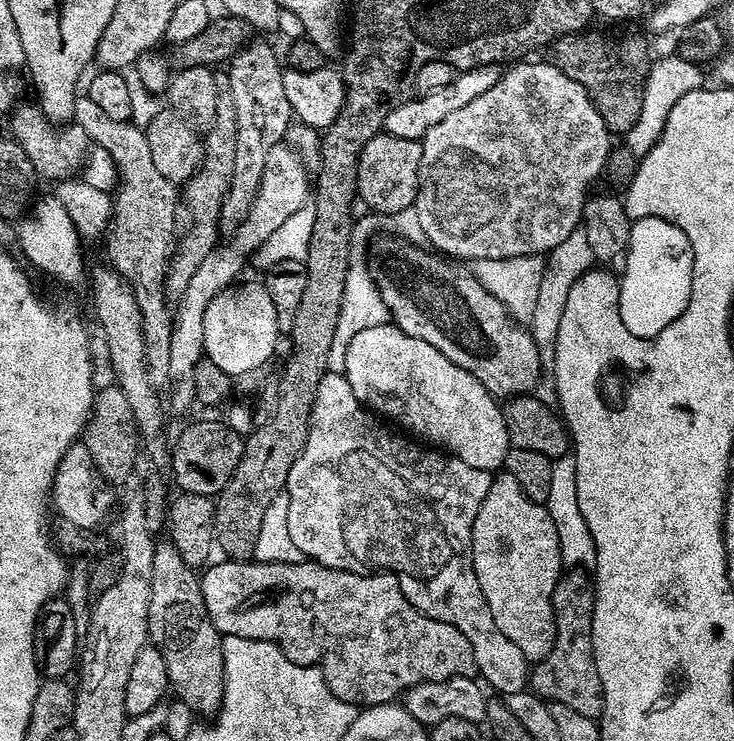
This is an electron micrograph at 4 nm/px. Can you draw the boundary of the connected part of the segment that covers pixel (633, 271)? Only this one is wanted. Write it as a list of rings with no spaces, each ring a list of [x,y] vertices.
[[[640,218],[631,223],[623,264],[617,289],[623,326],[634,337],[655,339],[689,305],[693,286],[693,247],[686,232],[668,219]]]

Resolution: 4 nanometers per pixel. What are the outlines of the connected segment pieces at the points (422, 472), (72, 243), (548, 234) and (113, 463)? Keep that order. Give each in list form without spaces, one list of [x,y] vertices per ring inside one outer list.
[[[325,372],[318,382],[306,446],[302,446],[302,454],[298,454],[294,466],[290,466],[286,489],[290,539],[298,550],[302,550],[305,558],[315,560],[317,564],[376,568],[387,561],[391,568],[400,569],[400,556],[385,559],[384,508],[430,508],[430,504],[434,504],[434,508],[440,508],[446,530],[452,536],[464,538],[464,544],[472,544],[474,518],[490,490],[493,473],[466,466],[466,462],[457,456],[433,450],[423,443],[403,440],[391,432],[391,427],[383,428],[379,422],[369,409],[361,405],[345,376],[338,372]]]
[[[55,195],[42,196],[35,199],[21,219],[22,224],[16,232],[18,244],[20,240],[20,246],[29,262],[44,273],[68,286],[74,286],[81,280],[83,283],[86,268],[84,272],[84,260],[80,250],[81,237],[69,212]]]
[[[516,62],[511,65],[512,68],[503,73],[498,82],[494,82],[494,86],[490,86],[484,94],[478,94],[478,98],[474,98],[474,102],[466,102],[466,106],[461,106],[459,110],[454,110],[454,114],[448,115],[446,118],[442,118],[442,122],[438,122],[438,126],[433,126],[423,138],[422,150],[422,166],[420,167],[420,189],[416,195],[416,202],[414,205],[414,216],[415,223],[420,225],[420,229],[424,231],[424,240],[427,241],[429,245],[437,253],[443,254],[448,258],[459,258],[464,262],[471,262],[474,260],[485,260],[486,258],[518,258],[519,256],[539,256],[541,254],[547,254],[552,251],[552,248],[558,246],[560,242],[566,240],[570,237],[571,232],[581,223],[582,215],[584,213],[584,201],[589,195],[591,186],[595,180],[599,181],[601,179],[602,173],[604,171],[604,163],[608,157],[610,151],[610,143],[608,144],[608,139],[610,139],[610,133],[606,125],[604,125],[604,119],[602,114],[598,114],[598,110],[594,106],[594,102],[589,98],[588,92],[582,85],[578,82],[574,82],[574,78],[570,78],[562,70],[558,70],[555,64],[551,62],[545,62],[545,64],[520,64],[524,62]]]
[[[115,383],[97,387],[92,397],[92,415],[88,417],[82,433],[82,443],[90,450],[92,466],[101,477],[105,476],[112,484],[124,484],[132,467],[136,464],[136,450],[141,447],[141,439],[137,433],[134,414],[125,394]]]

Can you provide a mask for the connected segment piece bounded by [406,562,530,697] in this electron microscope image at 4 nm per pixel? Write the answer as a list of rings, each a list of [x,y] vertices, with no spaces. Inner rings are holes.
[[[452,562],[436,582],[432,580],[428,584],[418,584],[408,578],[406,599],[411,604],[418,602],[420,608],[428,608],[430,618],[450,623],[470,640],[477,658],[479,675],[484,676],[483,683],[489,689],[492,687],[496,691],[493,693],[507,697],[529,687],[530,662],[522,654],[522,650],[518,650],[518,646],[514,646],[514,642],[510,642],[510,638],[506,638],[506,634],[502,634],[502,630],[494,626],[494,614],[490,614],[490,606],[486,606],[486,598],[478,586],[472,562]],[[420,592],[424,592],[424,596],[420,596]]]

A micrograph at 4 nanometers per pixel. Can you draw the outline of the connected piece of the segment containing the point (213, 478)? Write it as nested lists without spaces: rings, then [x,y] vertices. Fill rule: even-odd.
[[[223,419],[196,420],[188,424],[171,445],[172,465],[170,475],[176,479],[177,489],[190,494],[215,497],[226,482],[238,470],[238,462],[244,453],[245,437],[236,433]]]

